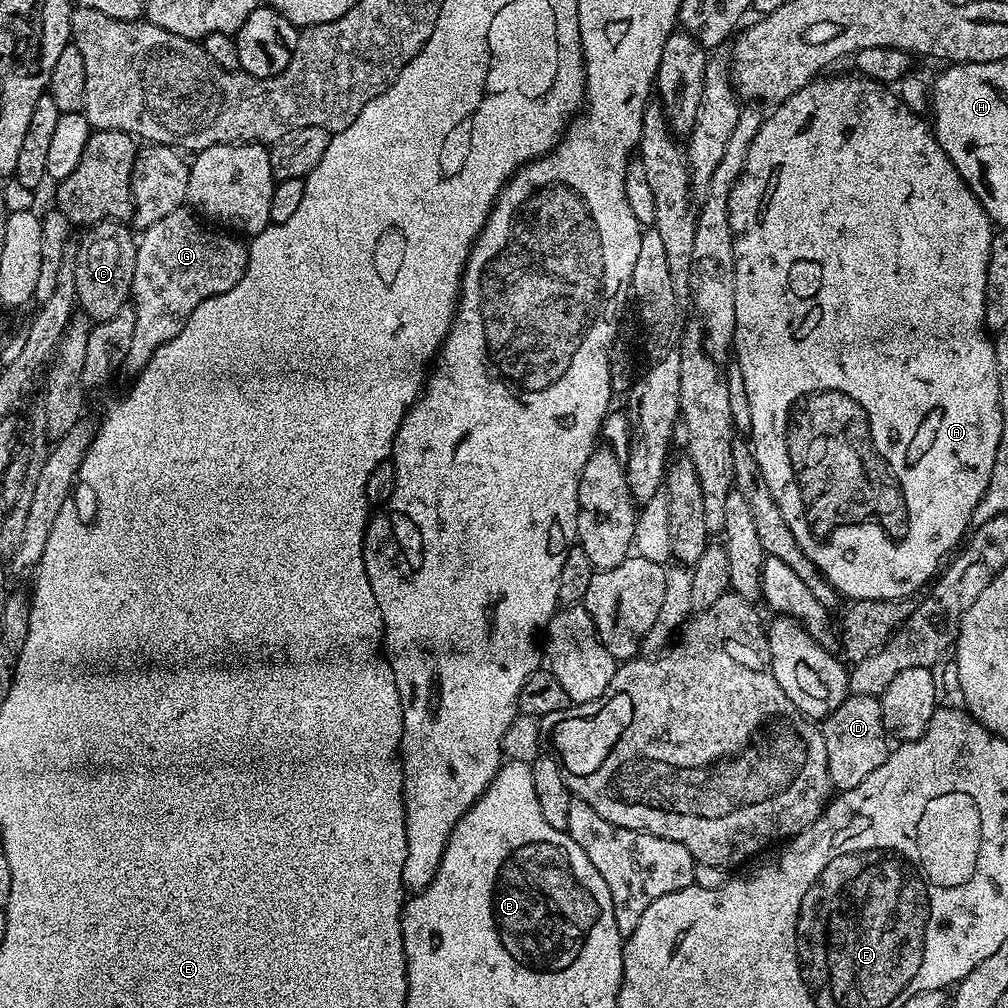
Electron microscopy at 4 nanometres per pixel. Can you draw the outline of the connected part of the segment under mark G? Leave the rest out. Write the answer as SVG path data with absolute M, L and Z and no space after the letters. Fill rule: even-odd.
M177 210L166 214L166 218L158 218L158 222L143 229L136 246L136 265L130 297L134 310L134 338L130 338L130 350L126 361L127 367L130 366L133 370L144 368L148 364L148 359L163 344L177 336L190 318L190 314L203 300L230 290L240 281L242 274L248 268L248 244L240 241L243 239L227 231L217 230L207 223L199 224L195 220L197 217L191 211L188 211L189 213L184 211Z

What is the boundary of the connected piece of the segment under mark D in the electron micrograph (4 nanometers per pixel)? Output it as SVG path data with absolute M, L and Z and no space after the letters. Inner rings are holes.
M845 696L844 701L822 721L822 731L826 742L826 766L836 790L853 788L862 782L887 758L890 751L889 737L886 735L881 701L875 696Z

